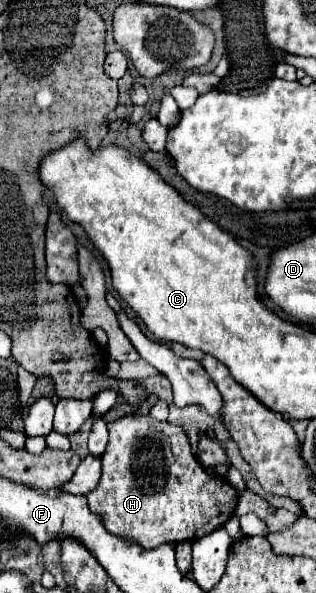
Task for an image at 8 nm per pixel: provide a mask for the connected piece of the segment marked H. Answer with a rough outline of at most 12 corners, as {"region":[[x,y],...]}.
{"region":[[111,424],[87,496],[153,550],[221,528],[241,492],[181,426]]}

